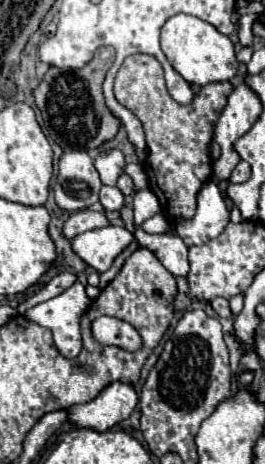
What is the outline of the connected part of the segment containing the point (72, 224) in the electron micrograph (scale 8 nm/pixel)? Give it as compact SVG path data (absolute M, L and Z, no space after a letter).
M80 210L76 214L72 214L66 224L64 224L64 236L68 240L72 240L74 236L86 232L86 230L94 230L94 228L102 228L108 226L108 218L104 216L104 212L94 212L94 210Z

